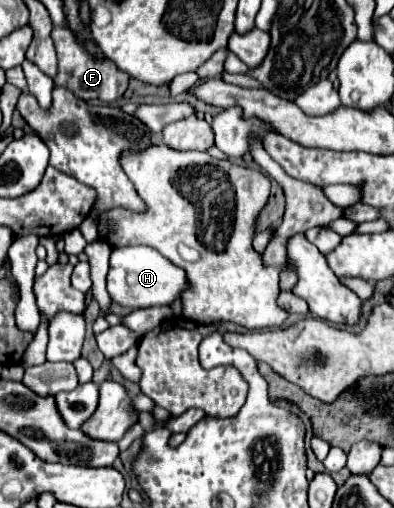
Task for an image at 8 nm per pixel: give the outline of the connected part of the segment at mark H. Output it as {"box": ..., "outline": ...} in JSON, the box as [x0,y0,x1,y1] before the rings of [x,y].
{"box":[106,247,188,309],"outline":[[[114,247],[110,255],[110,271],[106,277],[106,289],[122,307],[148,309],[156,305],[172,305],[188,289],[186,271],[172,265],[152,247]]]}

